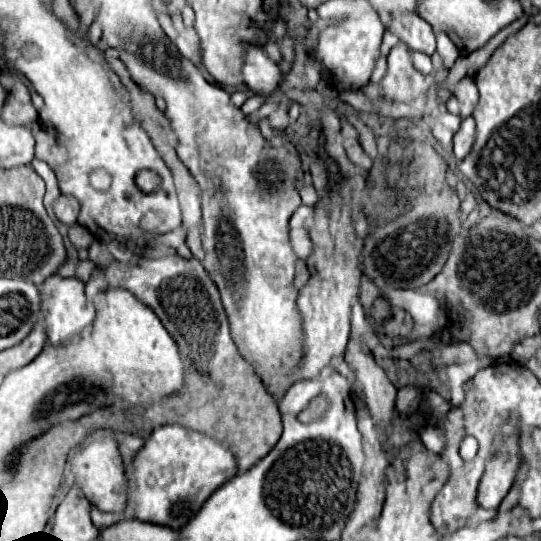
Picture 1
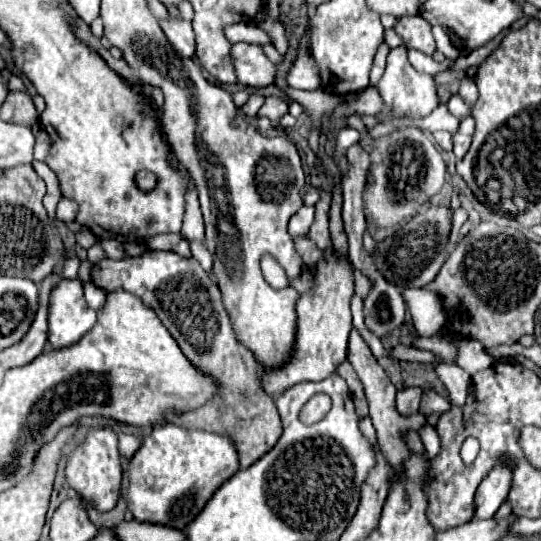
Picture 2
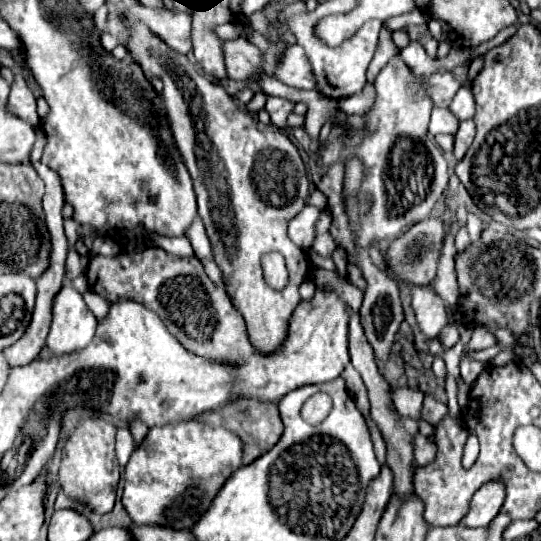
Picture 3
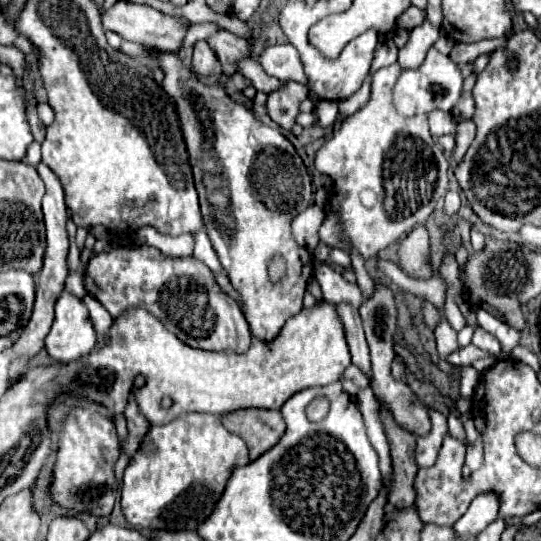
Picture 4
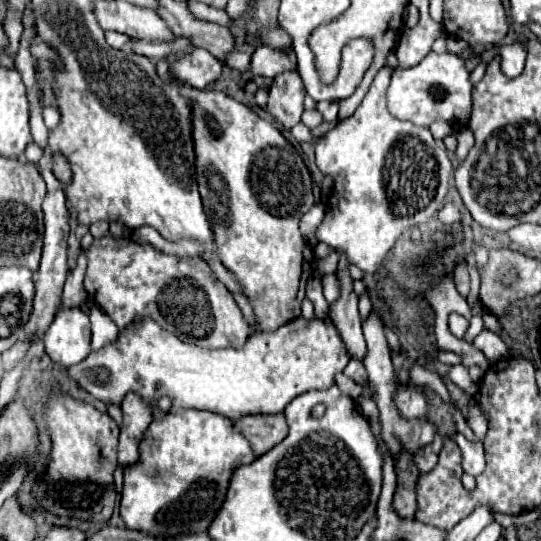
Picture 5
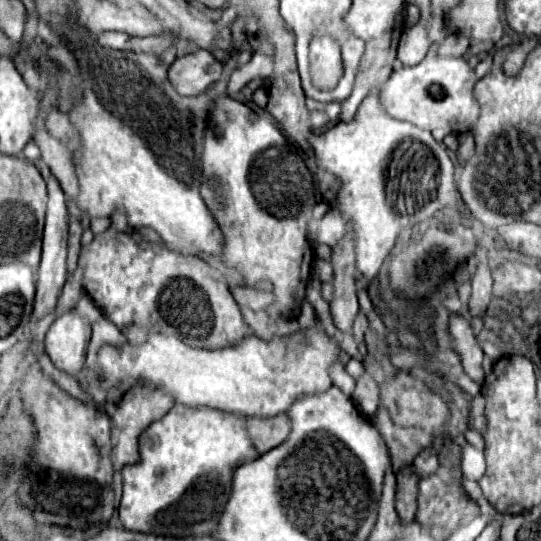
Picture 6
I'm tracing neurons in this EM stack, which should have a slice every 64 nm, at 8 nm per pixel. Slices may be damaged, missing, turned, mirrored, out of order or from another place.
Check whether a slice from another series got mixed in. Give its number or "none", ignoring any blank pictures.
none

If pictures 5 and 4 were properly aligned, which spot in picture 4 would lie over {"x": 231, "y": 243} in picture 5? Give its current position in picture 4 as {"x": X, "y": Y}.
{"x": 231, "y": 243}

